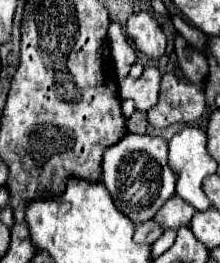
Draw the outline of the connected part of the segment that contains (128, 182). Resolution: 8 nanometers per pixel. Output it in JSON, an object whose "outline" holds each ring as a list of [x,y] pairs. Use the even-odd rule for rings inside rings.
{"outline":[[[126,131],[118,143],[110,145],[104,151],[102,183],[110,191],[110,197],[112,197],[114,205],[116,205],[116,209],[120,213],[124,213],[128,219],[132,219],[134,223],[142,223],[144,217],[154,217],[156,211],[170,199],[170,195],[174,195],[174,173],[170,171],[170,167],[166,167],[166,163],[168,163],[168,151],[166,151],[166,147],[168,147],[166,141],[162,141],[160,137],[136,135],[136,133]]]}

